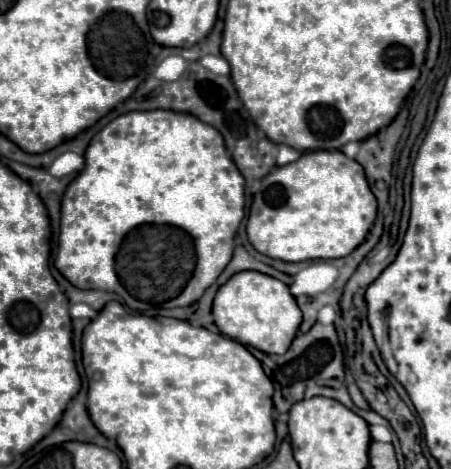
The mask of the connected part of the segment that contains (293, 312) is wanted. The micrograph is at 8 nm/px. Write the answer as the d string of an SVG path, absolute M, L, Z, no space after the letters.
M252 270L238 272L224 286L220 286L214 298L212 314L214 324L224 336L266 354L284 354L302 322L302 312L288 286L268 274Z

